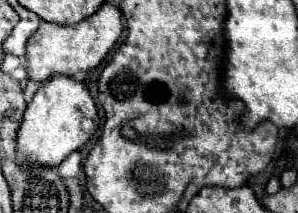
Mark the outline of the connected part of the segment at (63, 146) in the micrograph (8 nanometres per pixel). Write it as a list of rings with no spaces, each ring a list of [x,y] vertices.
[[[52,76],[34,94],[18,130],[16,162],[20,166],[60,166],[68,154],[80,150],[96,130],[96,104],[86,84],[70,76]]]

